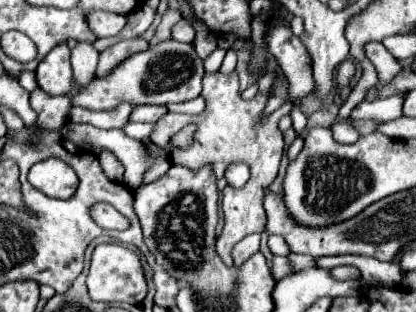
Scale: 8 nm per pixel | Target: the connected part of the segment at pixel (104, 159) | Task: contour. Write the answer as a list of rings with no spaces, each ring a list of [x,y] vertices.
[[[100,152],[98,156],[100,160],[100,166],[104,170],[104,174],[110,178],[110,180],[116,180],[116,182],[122,182],[122,174],[124,174],[124,166],[120,166],[120,162],[116,160],[116,156],[112,152]]]

